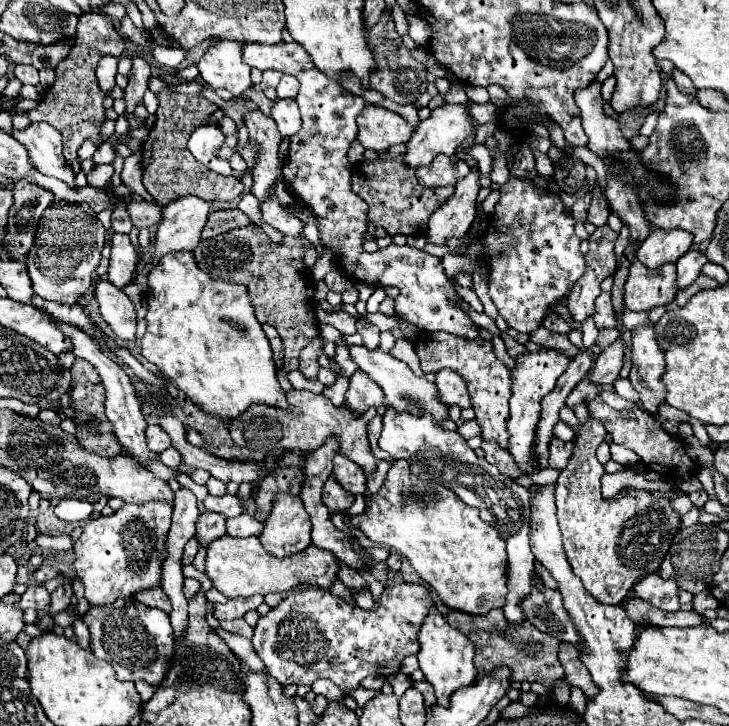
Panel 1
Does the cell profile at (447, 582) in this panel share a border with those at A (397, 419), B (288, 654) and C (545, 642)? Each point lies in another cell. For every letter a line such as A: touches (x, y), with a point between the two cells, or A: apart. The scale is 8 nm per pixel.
A: touches (468, 506)
B: touches (431, 591)
C: touches (476, 614)

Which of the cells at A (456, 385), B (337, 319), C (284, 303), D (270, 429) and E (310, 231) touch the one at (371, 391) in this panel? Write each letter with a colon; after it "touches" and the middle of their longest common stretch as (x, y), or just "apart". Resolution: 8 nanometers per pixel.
A: apart
B: apart
C: apart
D: touches (355, 414)
E: apart

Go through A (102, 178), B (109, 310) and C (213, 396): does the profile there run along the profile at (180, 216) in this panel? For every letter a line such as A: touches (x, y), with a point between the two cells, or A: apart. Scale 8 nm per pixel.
A: apart
B: apart
C: touches (171, 252)

